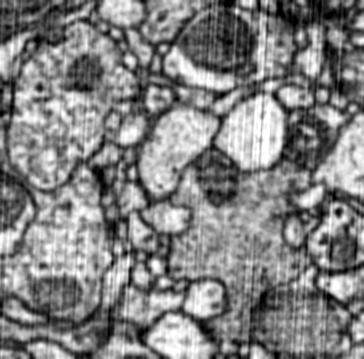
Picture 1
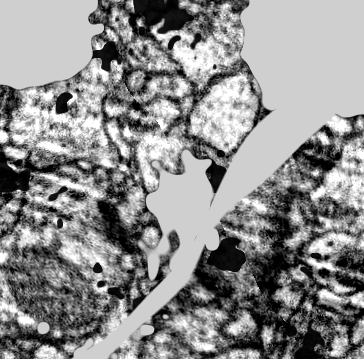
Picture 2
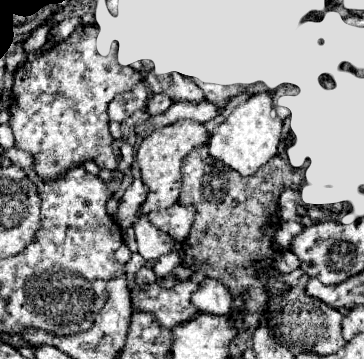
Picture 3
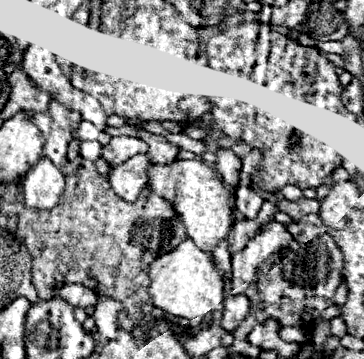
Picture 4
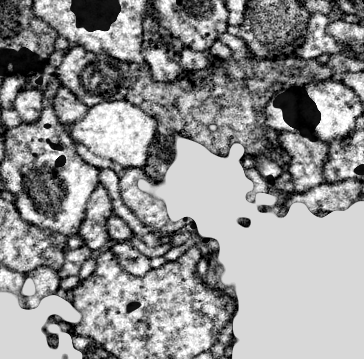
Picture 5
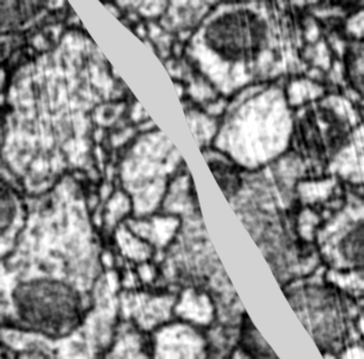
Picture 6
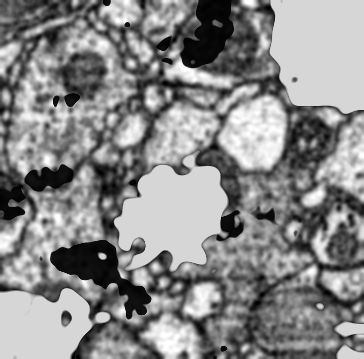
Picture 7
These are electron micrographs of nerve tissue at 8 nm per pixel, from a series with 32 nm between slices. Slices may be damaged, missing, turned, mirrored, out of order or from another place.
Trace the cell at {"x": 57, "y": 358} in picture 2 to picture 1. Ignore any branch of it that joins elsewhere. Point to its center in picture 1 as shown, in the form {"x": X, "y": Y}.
{"x": 51, "y": 357}

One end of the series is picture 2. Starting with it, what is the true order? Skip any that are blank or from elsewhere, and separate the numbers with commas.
2, 3, 5, 6, 4, 1, 7

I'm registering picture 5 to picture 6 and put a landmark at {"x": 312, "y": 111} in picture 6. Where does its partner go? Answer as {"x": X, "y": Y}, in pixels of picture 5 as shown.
{"x": 85, "y": 91}

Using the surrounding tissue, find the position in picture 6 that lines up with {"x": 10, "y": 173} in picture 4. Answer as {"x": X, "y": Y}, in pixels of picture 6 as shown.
{"x": 194, "y": 343}

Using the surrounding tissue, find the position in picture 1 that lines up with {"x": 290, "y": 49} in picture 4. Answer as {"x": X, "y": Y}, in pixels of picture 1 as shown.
{"x": 21, "y": 108}

